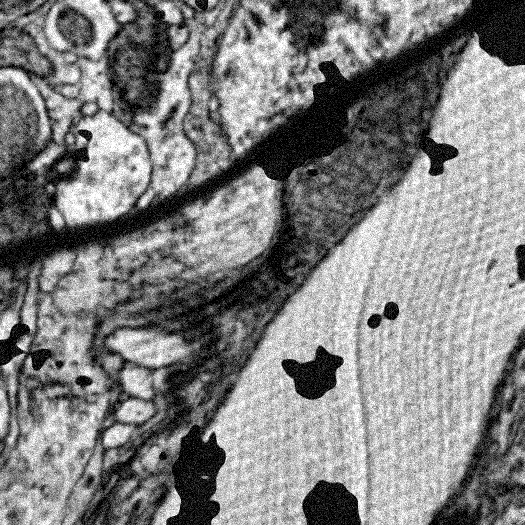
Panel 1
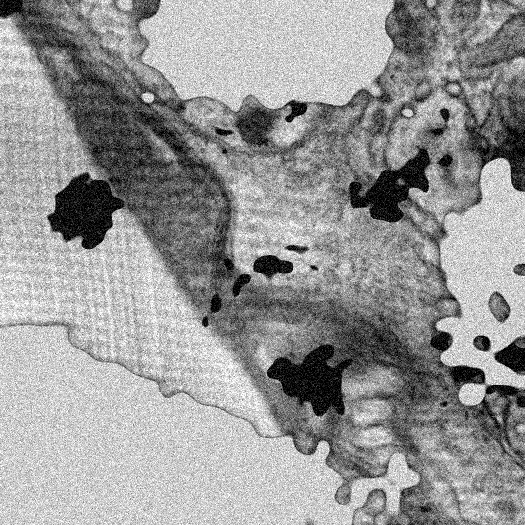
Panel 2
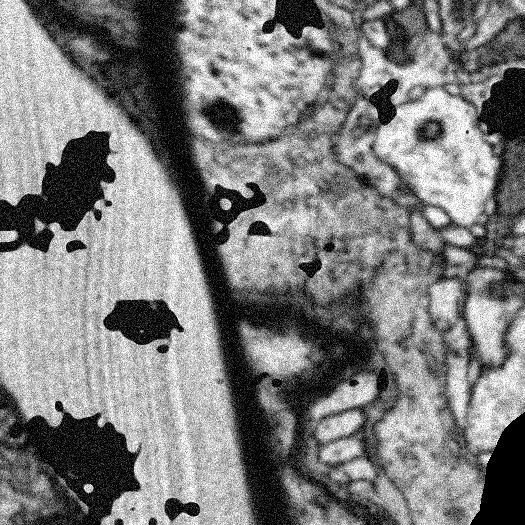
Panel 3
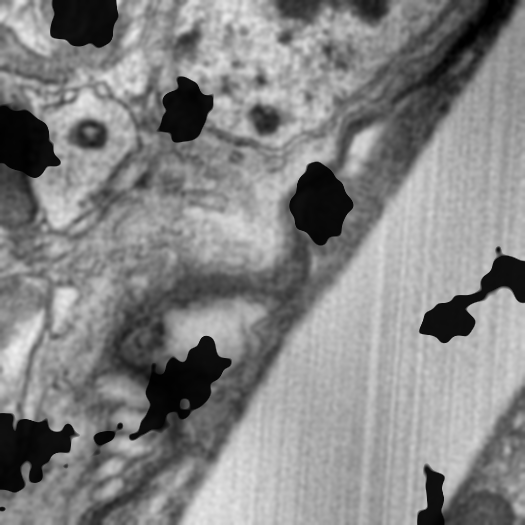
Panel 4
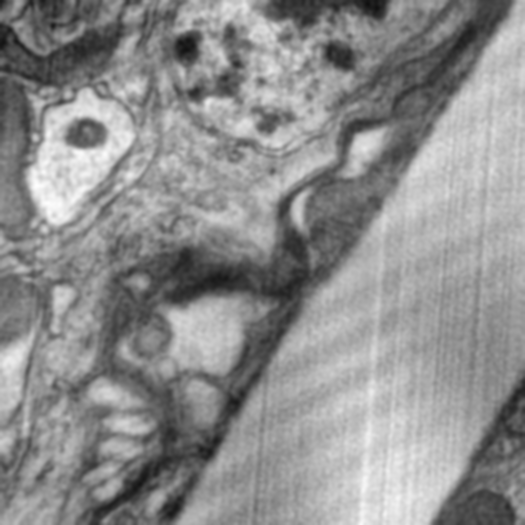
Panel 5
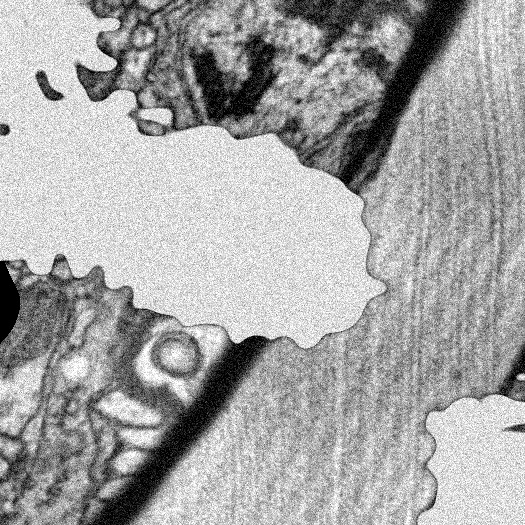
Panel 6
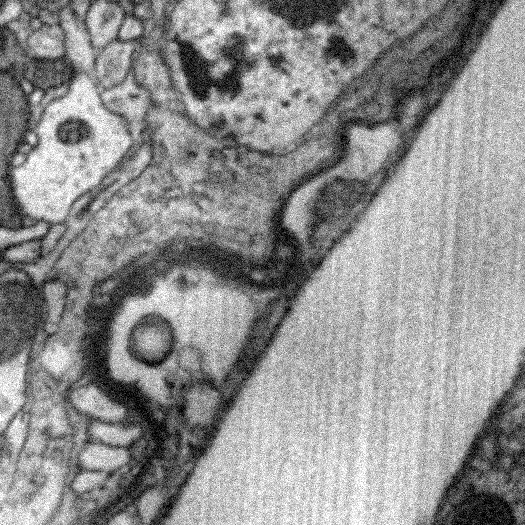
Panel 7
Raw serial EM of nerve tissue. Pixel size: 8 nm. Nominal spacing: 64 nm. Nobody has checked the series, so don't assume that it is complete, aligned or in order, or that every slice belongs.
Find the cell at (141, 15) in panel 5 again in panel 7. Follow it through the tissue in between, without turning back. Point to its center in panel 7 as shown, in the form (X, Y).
(132, 27)

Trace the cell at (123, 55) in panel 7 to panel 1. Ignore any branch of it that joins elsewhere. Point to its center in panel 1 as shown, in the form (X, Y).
(178, 35)

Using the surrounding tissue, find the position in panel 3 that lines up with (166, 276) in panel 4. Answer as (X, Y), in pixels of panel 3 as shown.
(326, 287)

